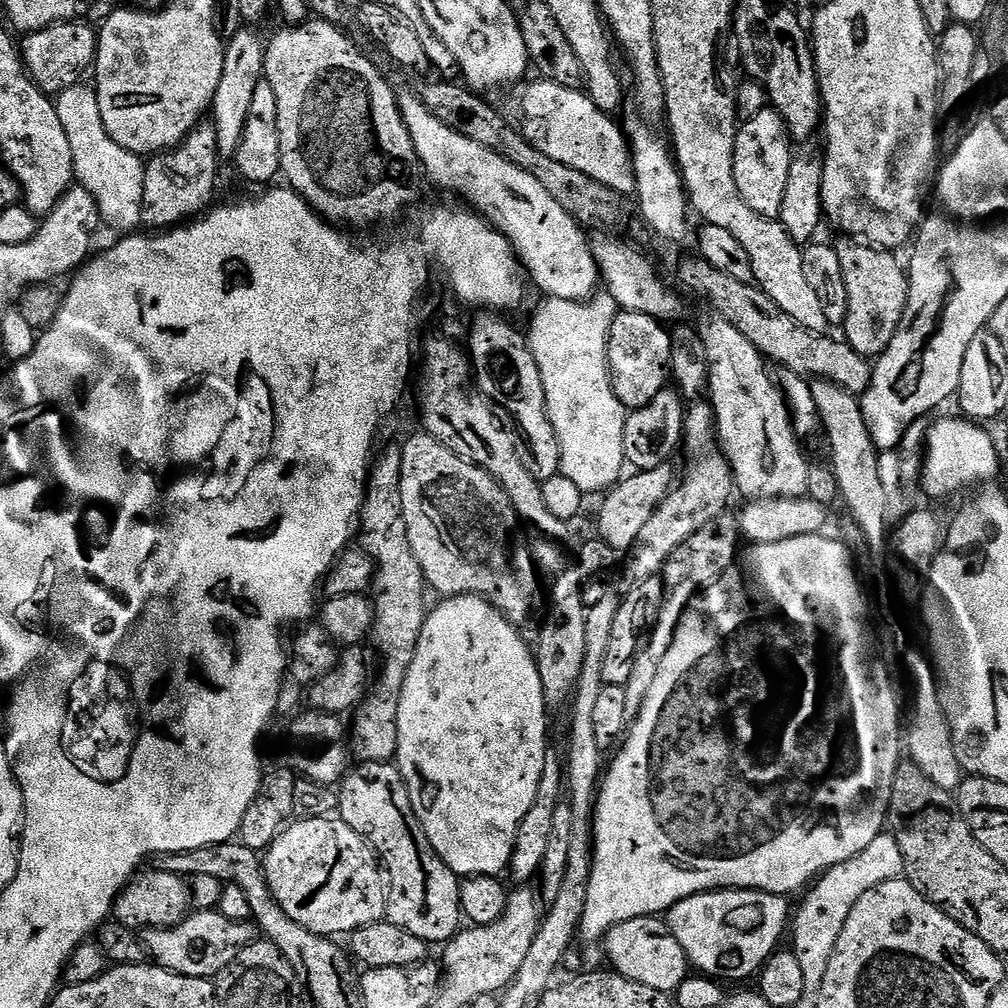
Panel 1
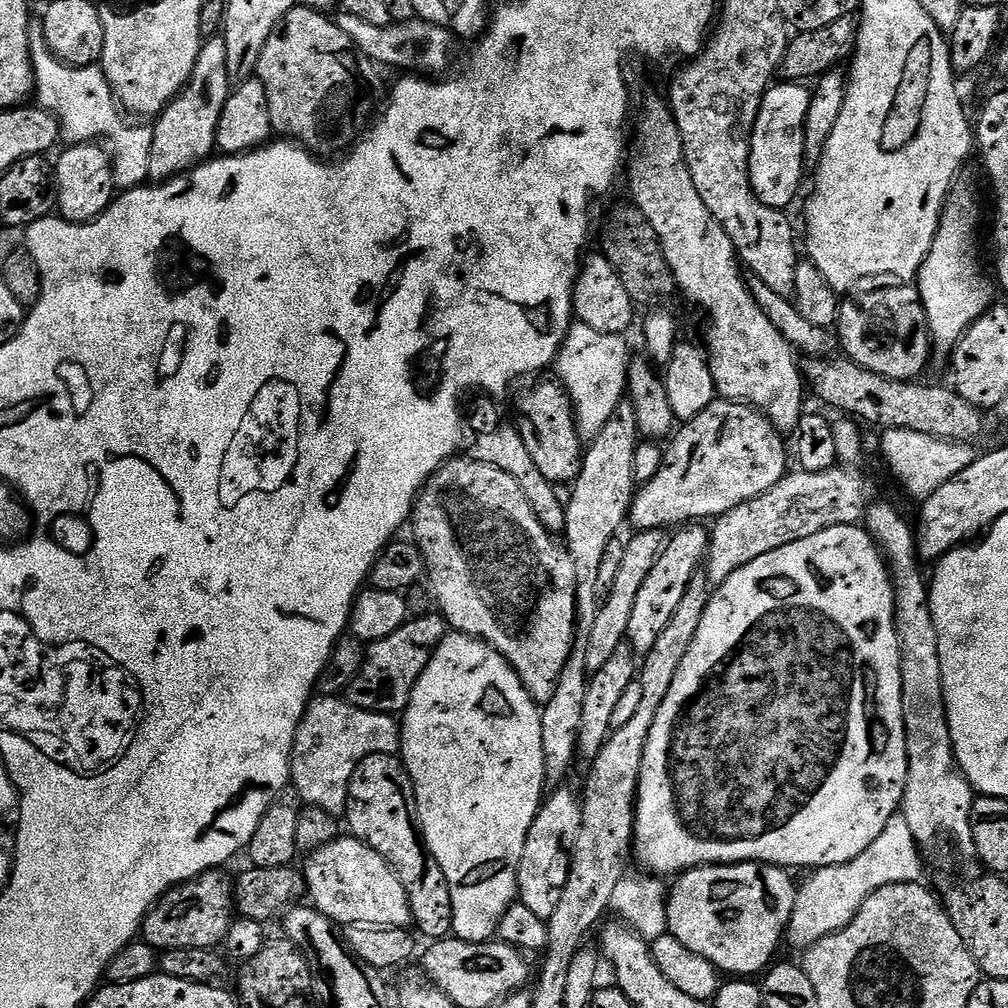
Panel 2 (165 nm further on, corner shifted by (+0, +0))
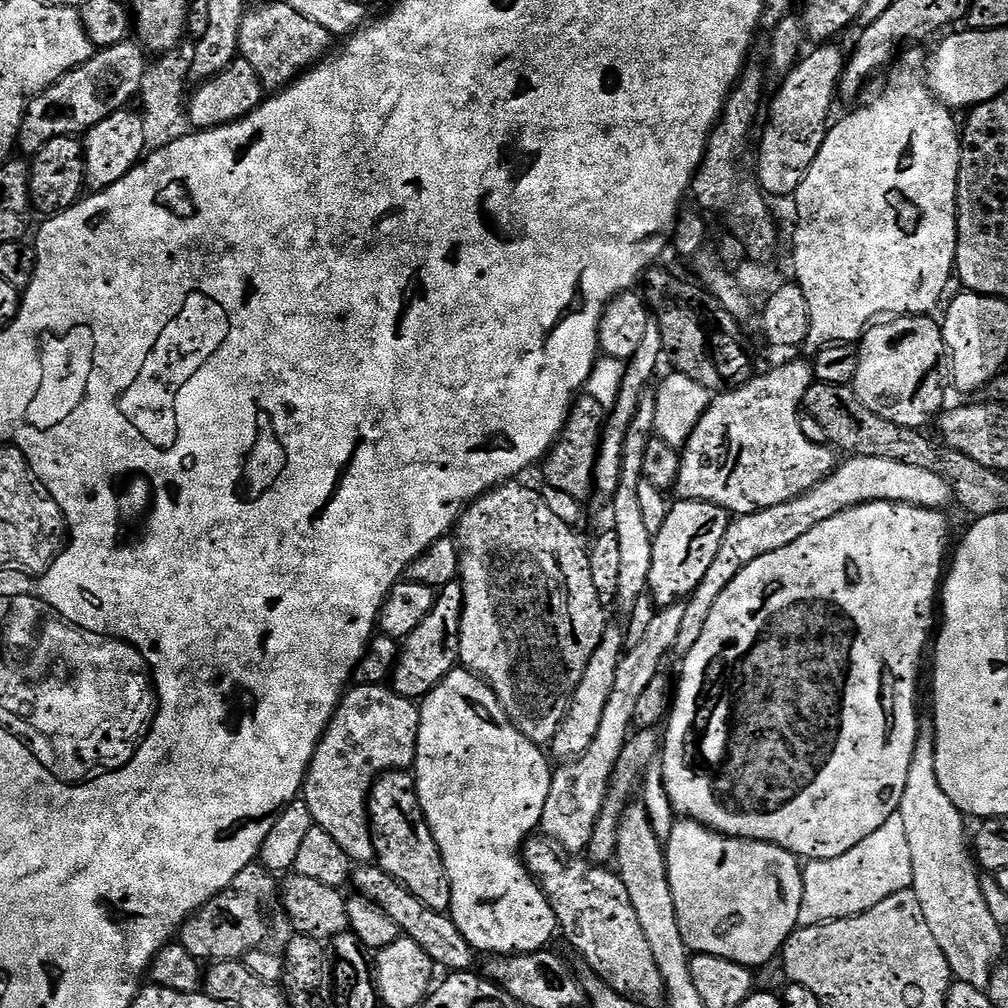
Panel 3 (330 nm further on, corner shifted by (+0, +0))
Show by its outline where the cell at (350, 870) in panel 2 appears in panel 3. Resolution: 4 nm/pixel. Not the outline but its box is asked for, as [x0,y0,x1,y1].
[354,866,474,972]

